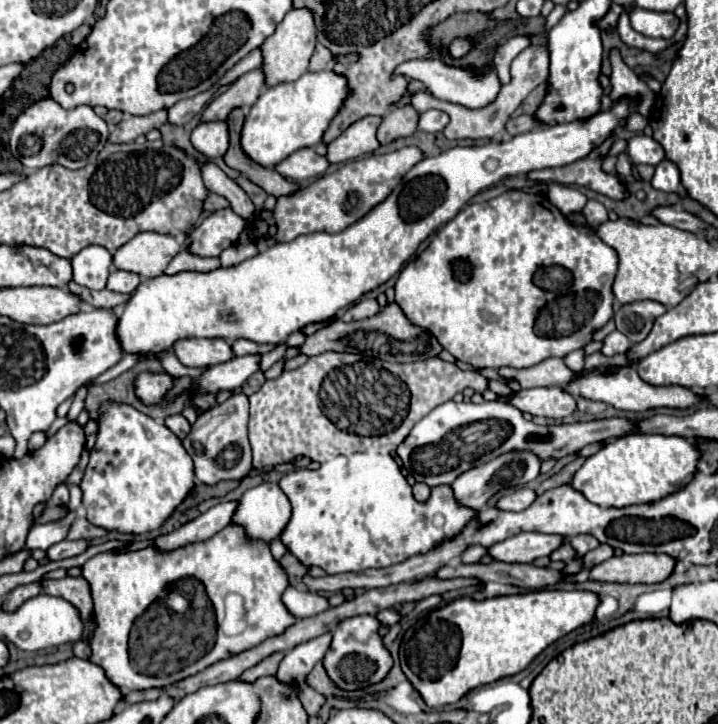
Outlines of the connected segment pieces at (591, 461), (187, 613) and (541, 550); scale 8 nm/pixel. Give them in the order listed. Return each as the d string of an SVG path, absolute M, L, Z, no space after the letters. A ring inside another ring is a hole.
M632 433L610 441L602 451L588 457L576 471L572 487L600 507L626 507L654 503L674 491L686 487L696 471L702 451L692 441L678 435L646 435Z
M228 525L208 541L186 545L170 553L158 553L154 547L118 555L112 551L100 553L84 563L82 577L92 587L94 617L98 625L90 641L90 661L100 665L114 685L128 691L176 683L188 675L202 671L218 659L228 659L238 651L246 651L246 647L256 647L258 643L262 643L262 639L268 639L270 635L280 635L286 627L290 627L290 623L296 623L296 619L288 613L288 609L282 603L282 593L290 585L286 571L272 557L270 547L266 543L250 541L238 525ZM184 577L196 577L204 583L210 603L208 609L190 609L192 601L186 599L182 593L174 591L174 583ZM228 593L238 593L246 601L248 625L244 633L234 637L226 637L222 631L218 631L218 625L222 623L224 597Z
M528 531L522 535L514 535L510 539L504 539L488 549L488 553L496 561L506 563L532 563L538 557L546 557L552 551L556 551L562 543L566 543L566 537L562 535L550 535L550 533L536 533Z

